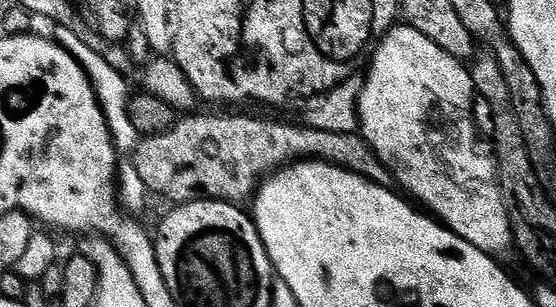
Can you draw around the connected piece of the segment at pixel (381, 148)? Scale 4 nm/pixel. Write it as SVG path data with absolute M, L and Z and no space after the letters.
M407 23L394 24L372 50L372 57L369 74L364 74L361 93L357 96L359 132L392 173L394 182L398 186L401 184L400 188L418 206L428 210L455 235L479 247L479 251L502 255L512 250L513 229L509 226L509 212L501 198L501 184L497 179L459 181L449 159L441 157L445 155L443 141L435 147L437 157L423 157L419 155L419 137L423 143L425 125L411 125L411 121L417 121L421 115L419 111L423 107L421 83L473 83L472 72Z

